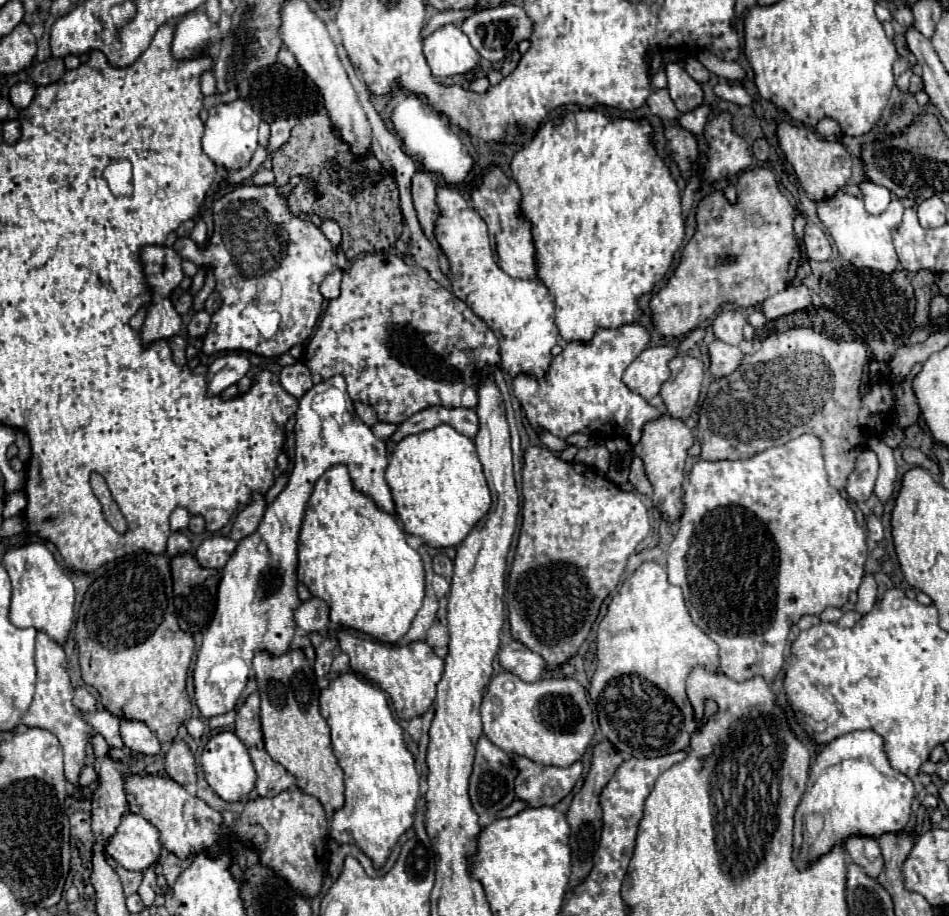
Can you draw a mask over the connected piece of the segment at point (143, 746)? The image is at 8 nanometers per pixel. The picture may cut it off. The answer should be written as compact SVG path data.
M121 721L121 737L125 747L137 755L157 755L161 751L157 737L141 721Z

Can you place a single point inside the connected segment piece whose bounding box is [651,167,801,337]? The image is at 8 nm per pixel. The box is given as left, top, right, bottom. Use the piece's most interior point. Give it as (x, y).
(743, 253)

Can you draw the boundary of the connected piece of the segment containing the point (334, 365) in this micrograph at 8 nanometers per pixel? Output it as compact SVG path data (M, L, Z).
M371 253L371 255L365 255L361 259L357 259L351 267L347 267L343 271L343 283L341 283L341 295L337 299L331 299L329 301L329 307L327 311L323 313L313 337L309 339L307 343L307 349L305 349L305 355L303 355L303 363L309 367L311 375L313 375L313 383L321 383L329 377L333 377L335 373L343 375L345 381L347 381L347 391L349 391L349 397L351 401L361 401L361 403L367 403L371 405L377 415L379 415L379 421L385 421L385 423L403 423L407 417L427 409L427 407L435 407L435 405L443 405L447 409L453 409L453 407L465 407L465 409L475 409L477 405L477 379L475 379L475 369L481 369L485 375L491 375L493 369L497 367L499 363L499 343L497 343L497 337L491 329L487 329L487 325L461 301L457 299L453 293L449 293L445 287L441 287L437 281L433 281L429 277L429 273L417 265L409 265L405 263L401 257L397 255L389 255L389 253Z

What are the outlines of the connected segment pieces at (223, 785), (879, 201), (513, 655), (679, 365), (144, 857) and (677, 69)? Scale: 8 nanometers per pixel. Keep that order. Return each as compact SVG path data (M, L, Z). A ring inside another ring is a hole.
M223 731L217 733L209 739L209 743L203 749L201 755L201 765L203 765L203 773L207 773L207 783L209 787L223 799L229 803L241 801L245 799L253 789L255 789L255 781L257 781L257 773L253 769L253 763L249 759L247 747L239 741L239 737L231 731Z
M863 181L859 183L859 189L863 191L863 201L865 201L865 209L871 215L879 215L887 209L889 201L891 201L891 193L885 187L879 187L871 181Z
M511 641L507 645L501 645L497 657L499 657L499 665L505 671L515 673L523 681L537 681L543 675L545 661L539 655L535 655L533 651L529 651L519 641Z
M689 355L671 359L671 377L661 387L665 413L675 419L687 419L699 399L703 381L703 363Z
M127 813L117 827L117 833L109 839L107 853L117 865L143 873L151 865L159 863L161 837L159 831L143 817Z
M669 63L665 67L665 73L667 73L669 95L681 113L687 113L703 103L701 85L697 81L693 81L681 65Z

